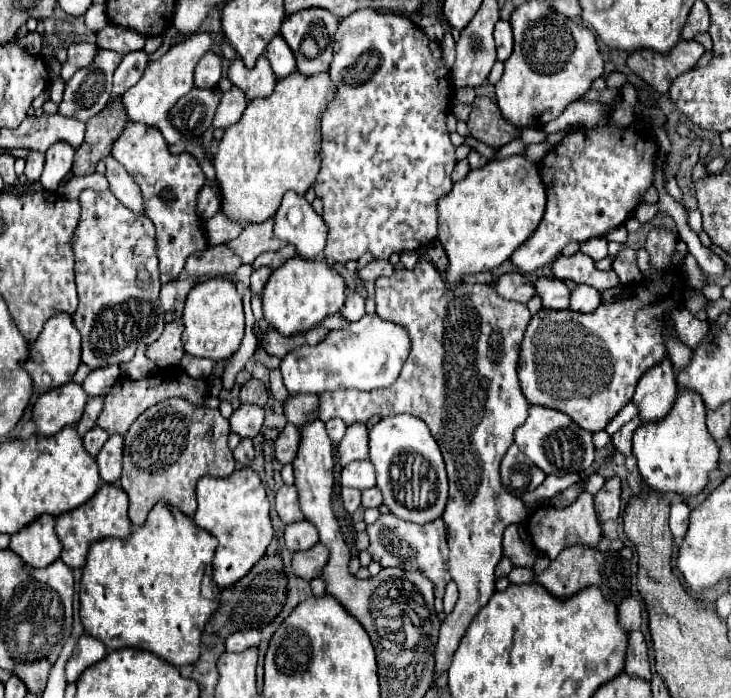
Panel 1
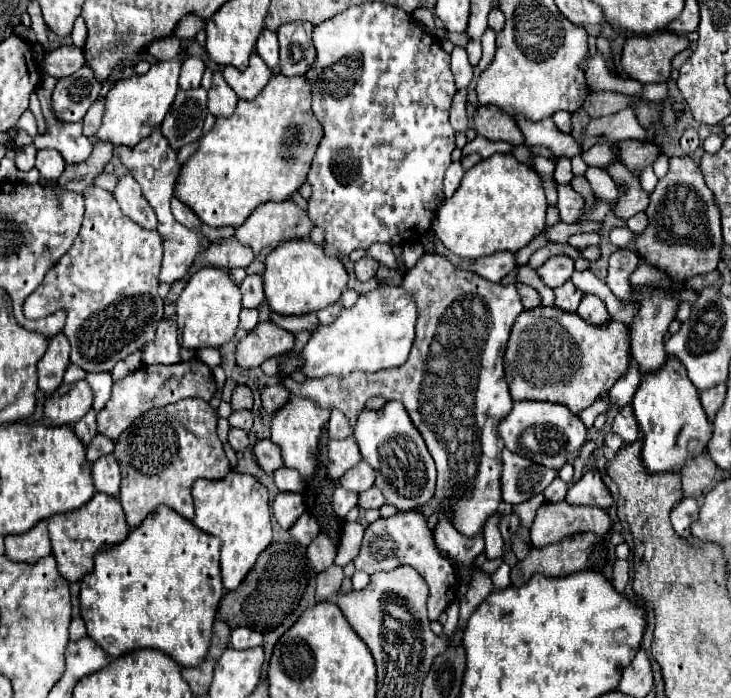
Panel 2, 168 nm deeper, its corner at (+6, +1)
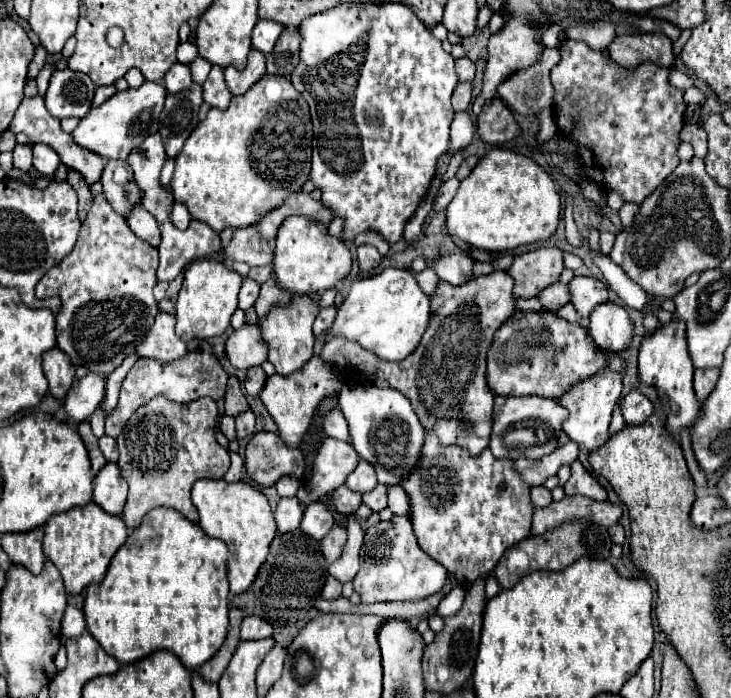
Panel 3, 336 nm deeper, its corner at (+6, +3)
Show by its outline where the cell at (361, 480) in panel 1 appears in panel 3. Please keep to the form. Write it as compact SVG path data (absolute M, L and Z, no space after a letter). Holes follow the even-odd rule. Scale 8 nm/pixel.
M360 460L360 464L356 466L356 470L346 478L346 486L350 490L354 490L354 492L360 492L360 494L374 490L376 484L378 482L376 482L374 466L370 462L366 462L366 460Z

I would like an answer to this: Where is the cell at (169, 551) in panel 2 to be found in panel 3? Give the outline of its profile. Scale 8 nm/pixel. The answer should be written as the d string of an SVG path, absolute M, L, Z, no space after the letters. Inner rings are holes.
M154 508L150 514L146 514L144 522L126 538L126 542L122 544L122 548L114 554L106 576L100 584L92 584L86 590L86 598L84 598L84 618L86 618L86 628L88 632L98 640L98 644L110 654L114 656L120 664L130 664L138 658L144 658L146 654L152 654L154 650L170 650L174 652L182 664L188 670L194 670L198 666L202 666L202 662L208 662L216 652L218 646L222 646L224 638L226 638L226 628L228 628L228 580L226 580L226 556L228 556L228 546L222 540L210 538L198 524L186 520L182 514L178 514L172 508Z

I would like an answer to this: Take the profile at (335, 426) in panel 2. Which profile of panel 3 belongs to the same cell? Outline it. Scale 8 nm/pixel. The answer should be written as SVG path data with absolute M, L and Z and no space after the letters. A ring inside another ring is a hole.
M334 408L334 410L324 418L324 432L326 432L326 436L336 438L336 440L350 440L348 422L346 422L342 410Z

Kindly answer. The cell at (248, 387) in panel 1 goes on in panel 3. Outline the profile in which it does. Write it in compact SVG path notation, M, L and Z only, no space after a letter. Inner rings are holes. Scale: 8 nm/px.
M230 376L224 400L226 400L226 414L228 416L236 416L236 414L248 410L248 398L244 396L244 392L242 392L240 382L238 382L236 376Z

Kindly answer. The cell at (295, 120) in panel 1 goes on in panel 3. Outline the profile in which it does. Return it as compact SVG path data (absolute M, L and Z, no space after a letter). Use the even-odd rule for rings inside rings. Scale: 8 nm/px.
M266 74L262 80L258 80L258 84L254 84L246 94L242 96L234 96L230 106L226 110L220 110L220 108L212 108L206 116L206 120L202 120L198 124L198 128L190 134L190 138L184 142L184 148L180 150L180 154L176 156L176 170L174 170L174 176L172 176L172 182L170 182L170 188L174 192L174 200L176 202L182 202L188 212L192 214L194 220L200 220L200 222L206 222L212 230L216 232L222 232L224 228L242 228L242 226L250 226L254 224L262 214L266 214L266 210L272 210L274 206L280 206L290 194L298 192L304 182L308 180L308 174L310 174L310 150L312 150L312 118L310 118L310 108L306 104L306 100L302 98L302 94L292 86L292 82L286 78L286 76L270 76ZM298 158L300 158L300 170L296 172L296 164L298 164ZM260 164L266 164L266 166L258 166Z

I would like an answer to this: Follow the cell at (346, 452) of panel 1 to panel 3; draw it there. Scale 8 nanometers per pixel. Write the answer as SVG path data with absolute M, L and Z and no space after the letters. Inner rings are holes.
M326 438L316 454L310 484L306 488L300 488L298 500L304 502L304 498L308 498L306 504L310 504L316 502L320 496L334 492L358 466L358 460L360 456L354 446L350 446L350 442Z

